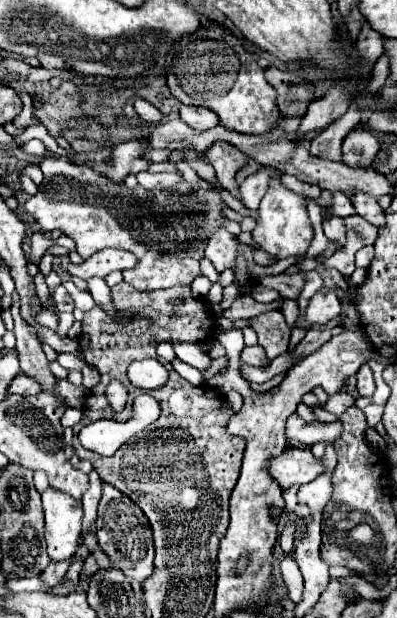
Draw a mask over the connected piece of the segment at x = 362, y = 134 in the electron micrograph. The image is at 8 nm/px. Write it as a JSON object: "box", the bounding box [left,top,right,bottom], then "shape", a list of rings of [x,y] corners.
{"box":[343,128,381,168],"shape":[[[355,128],[343,140],[343,162],[347,166],[369,168],[379,150],[381,150],[381,146],[369,130]]]}

